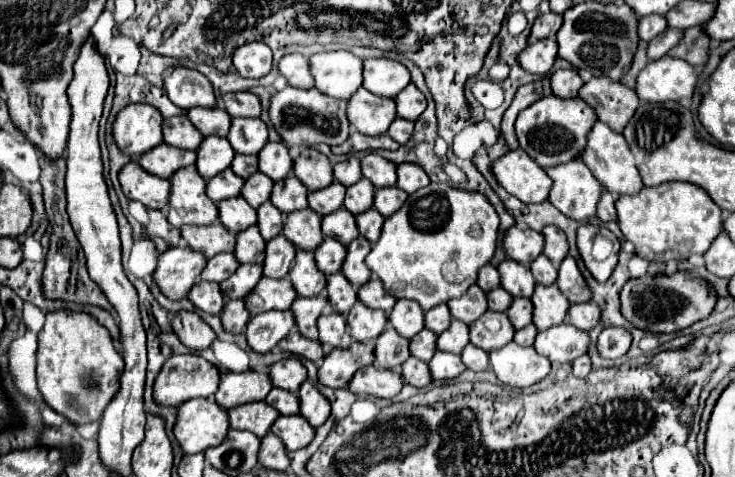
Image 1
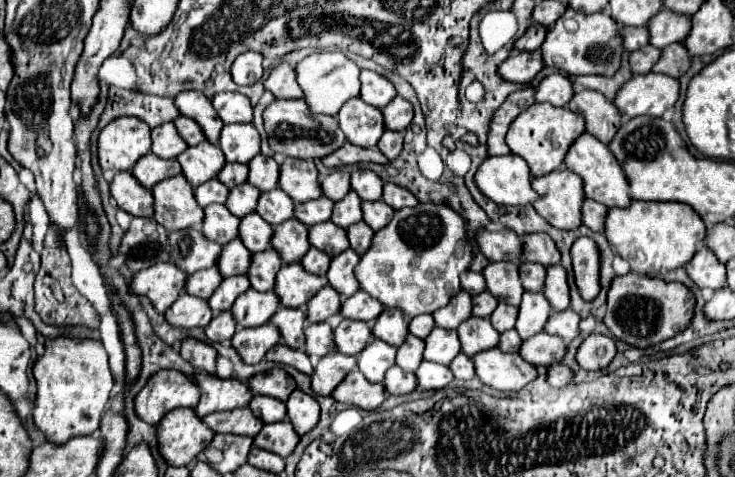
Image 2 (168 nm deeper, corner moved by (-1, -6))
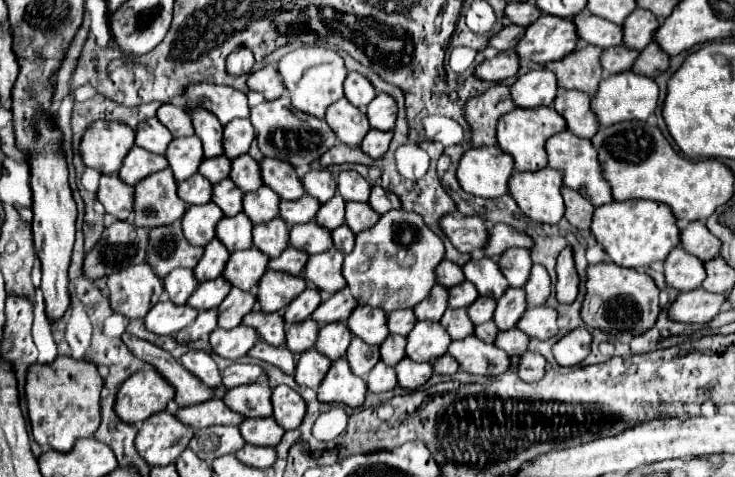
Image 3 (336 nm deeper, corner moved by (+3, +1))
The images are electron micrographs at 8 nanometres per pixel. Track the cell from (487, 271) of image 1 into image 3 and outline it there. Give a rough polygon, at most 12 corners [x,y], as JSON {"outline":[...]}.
{"outline":[[446,261],[436,267],[438,285],[464,281],[462,267]]}

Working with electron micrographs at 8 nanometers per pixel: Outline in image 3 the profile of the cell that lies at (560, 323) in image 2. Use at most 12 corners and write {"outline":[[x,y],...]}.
{"outline":[[528,307],[516,323],[534,339],[558,333],[558,313],[550,307]]}

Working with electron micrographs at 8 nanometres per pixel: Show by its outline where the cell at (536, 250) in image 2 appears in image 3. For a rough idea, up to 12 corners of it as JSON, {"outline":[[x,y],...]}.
{"outline":[[490,225],[484,255],[498,259],[508,247],[530,249],[528,235],[510,225]]}

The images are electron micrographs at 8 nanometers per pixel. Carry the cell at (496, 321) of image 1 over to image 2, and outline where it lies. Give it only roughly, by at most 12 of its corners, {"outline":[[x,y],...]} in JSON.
{"outline":[[472,316],[458,326],[462,352],[496,348],[500,332],[488,318]]}

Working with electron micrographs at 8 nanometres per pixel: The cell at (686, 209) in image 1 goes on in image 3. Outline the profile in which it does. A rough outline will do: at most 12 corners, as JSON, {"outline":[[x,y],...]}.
{"outline":[[612,201],[592,235],[620,267],[648,267],[678,247],[664,203]]}

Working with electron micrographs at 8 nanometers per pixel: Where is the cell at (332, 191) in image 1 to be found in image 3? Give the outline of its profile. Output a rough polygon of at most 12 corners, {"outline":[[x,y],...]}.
{"outline":[[310,195],[280,201],[282,221],[310,223],[320,203]]}

